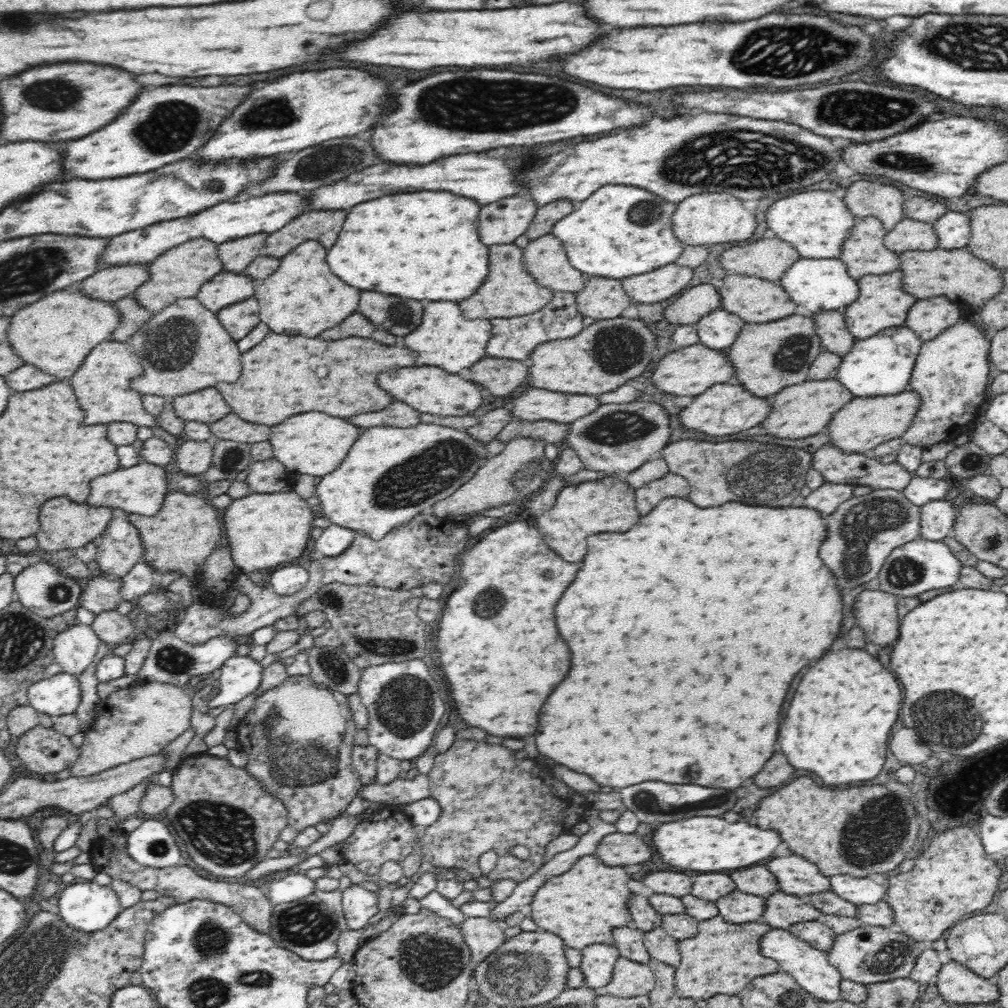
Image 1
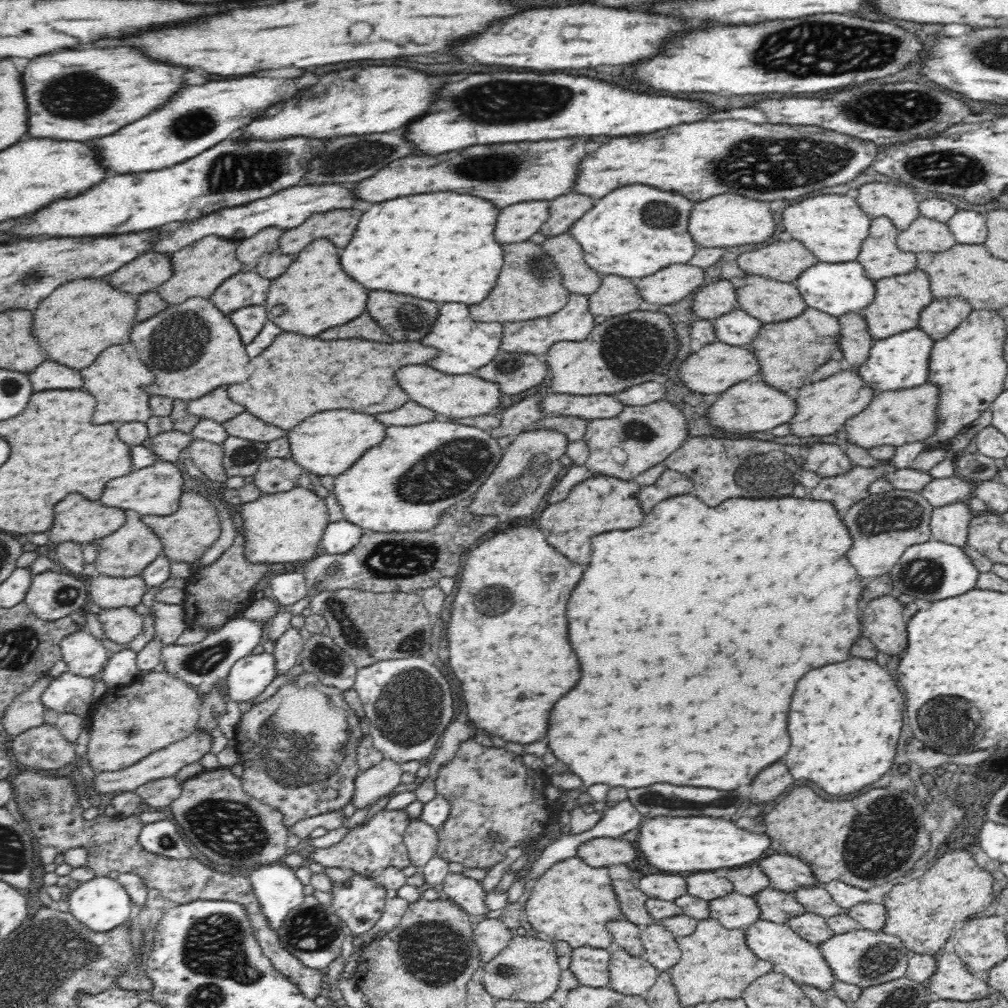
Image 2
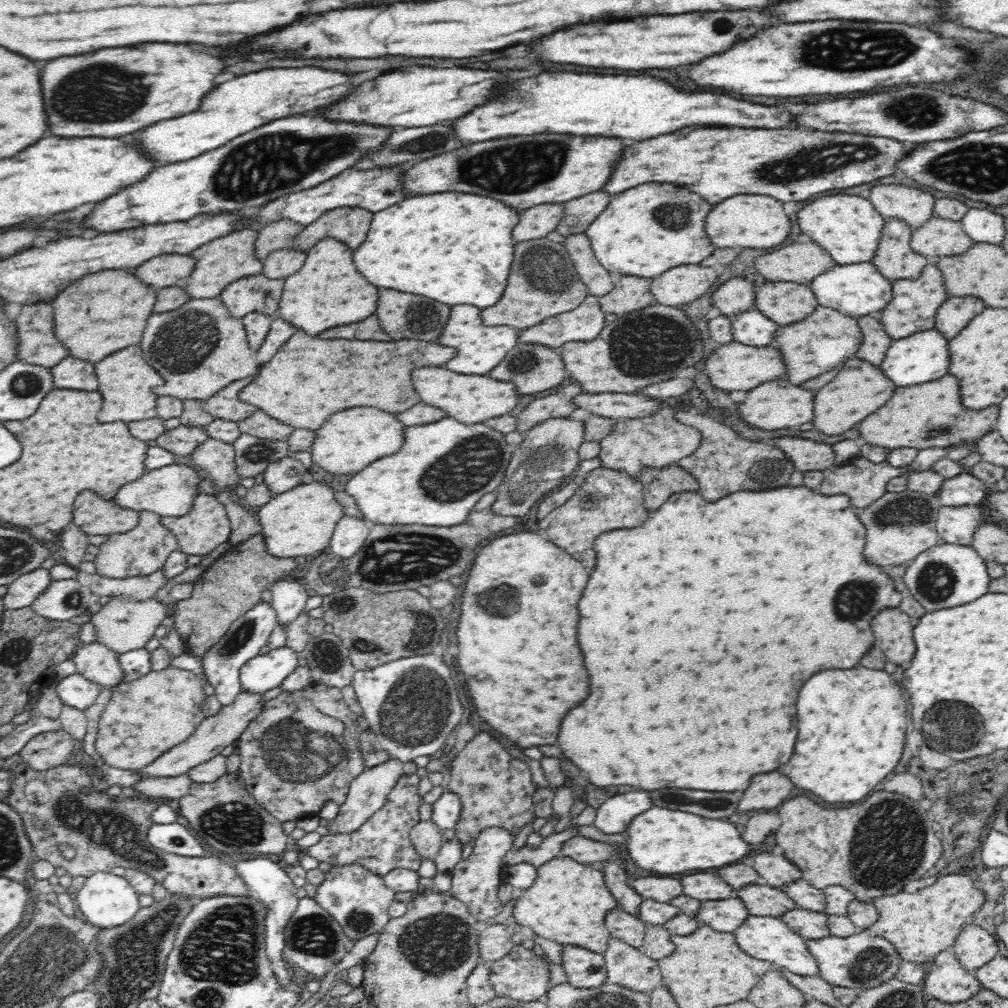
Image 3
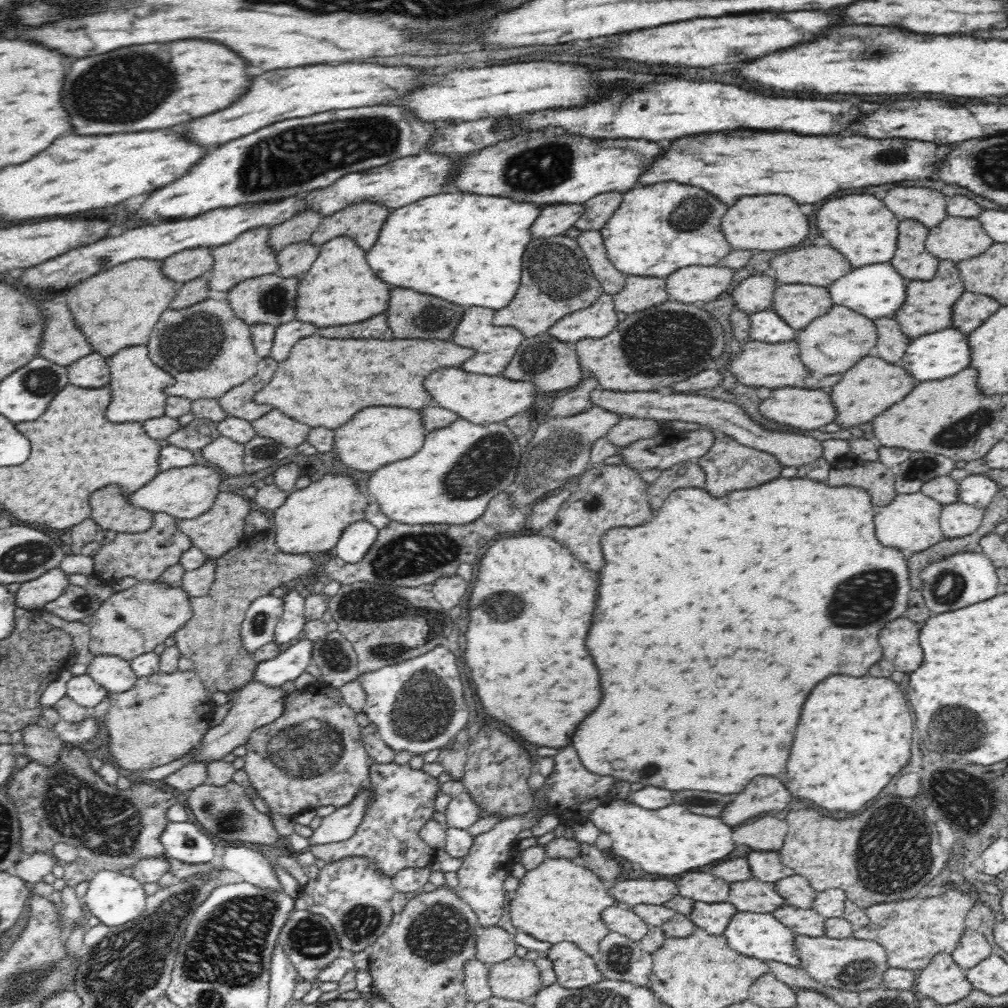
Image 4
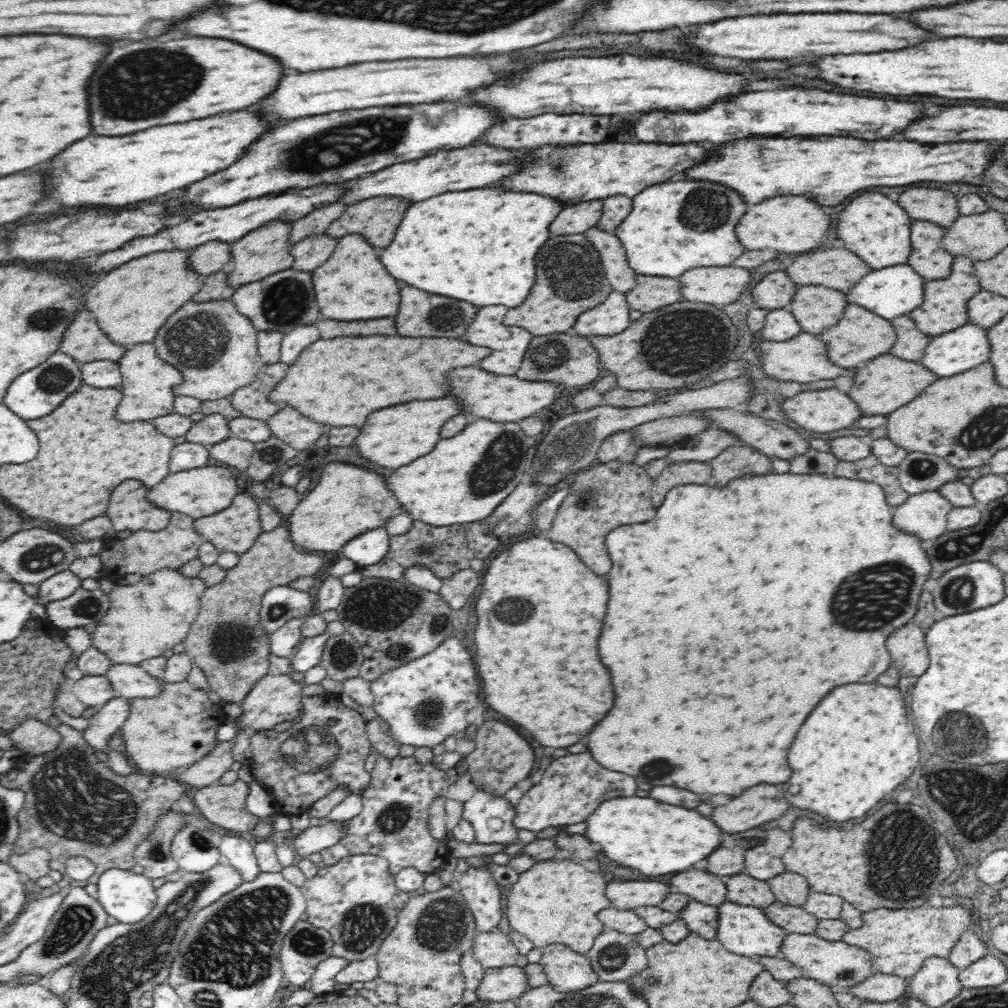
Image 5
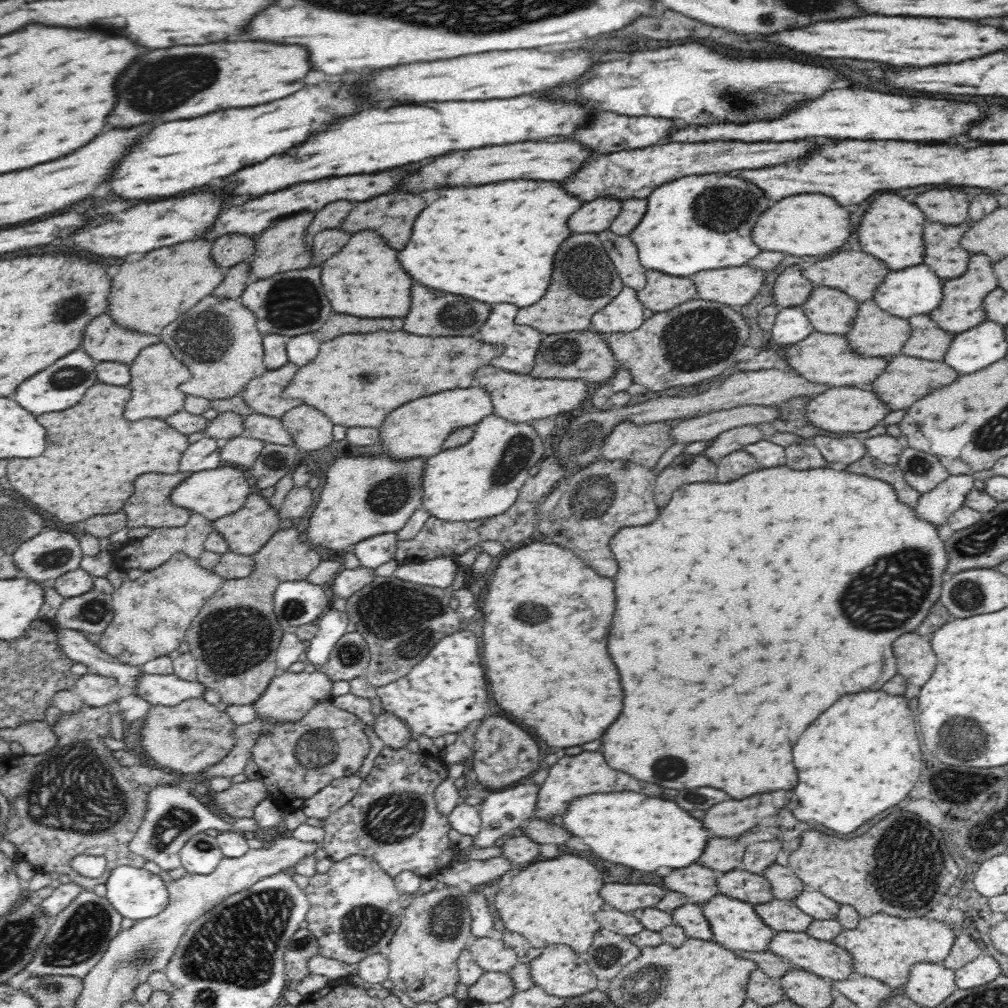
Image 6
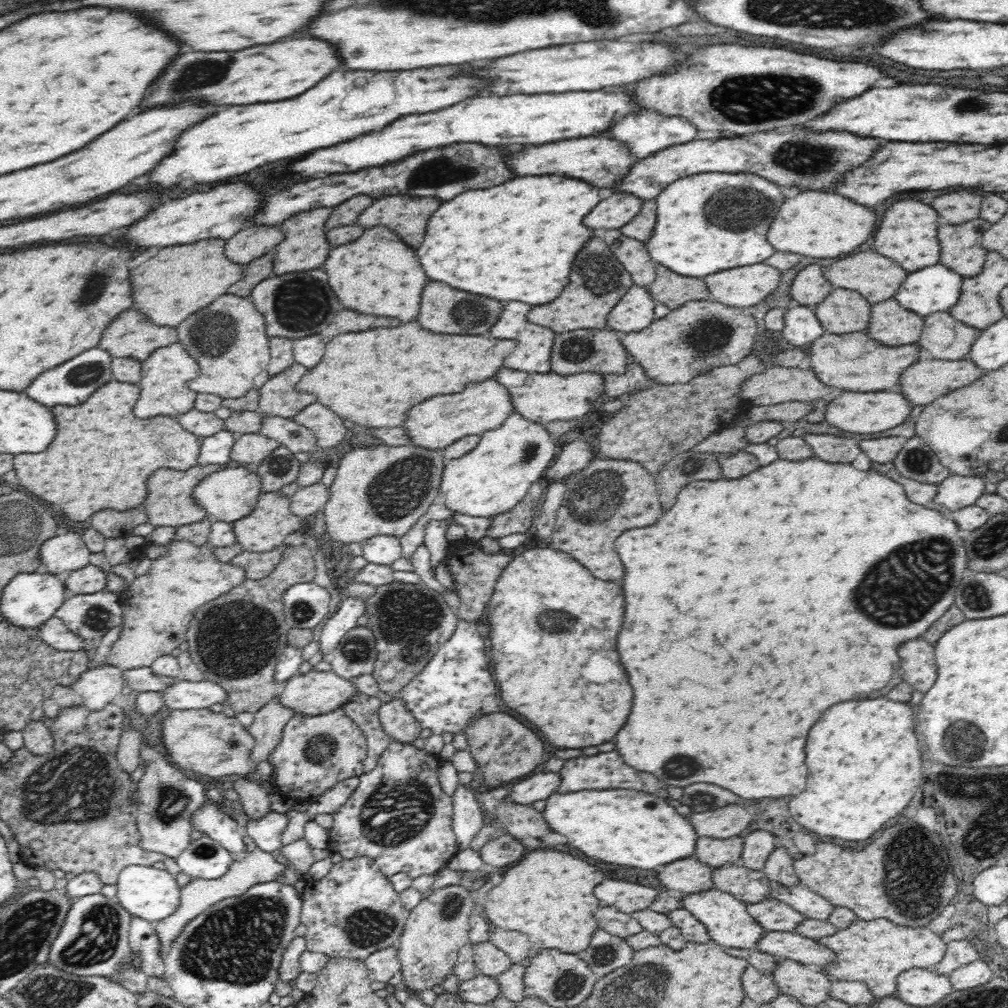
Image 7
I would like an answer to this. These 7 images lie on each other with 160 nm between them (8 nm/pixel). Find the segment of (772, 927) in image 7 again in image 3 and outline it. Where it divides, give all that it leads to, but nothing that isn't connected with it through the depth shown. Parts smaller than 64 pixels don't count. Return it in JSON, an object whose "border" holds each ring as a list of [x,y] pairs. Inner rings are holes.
{"border":[[[800,907],[782,912],[780,917],[792,932],[806,939],[821,939],[830,936],[827,914],[814,912]]]}

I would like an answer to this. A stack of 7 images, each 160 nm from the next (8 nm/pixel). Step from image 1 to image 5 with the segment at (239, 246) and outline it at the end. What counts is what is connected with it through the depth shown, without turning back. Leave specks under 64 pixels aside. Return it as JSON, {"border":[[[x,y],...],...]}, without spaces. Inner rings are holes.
{"border":[[[336,202],[336,204],[330,204],[326,208],[320,208],[320,210],[314,210],[312,214],[308,214],[306,218],[299,218],[294,221],[292,227],[292,236],[289,236],[291,244],[300,242],[306,236],[312,236],[312,234],[320,234],[320,232],[326,232],[326,228],[344,214],[346,210],[346,204],[342,202]]]}

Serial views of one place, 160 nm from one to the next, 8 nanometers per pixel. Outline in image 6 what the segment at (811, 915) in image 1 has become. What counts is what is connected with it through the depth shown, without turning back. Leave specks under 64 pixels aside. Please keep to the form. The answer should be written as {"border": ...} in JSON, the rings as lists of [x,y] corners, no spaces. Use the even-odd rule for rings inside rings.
{"border":[[[732,869],[722,873],[718,880],[718,890],[722,894],[746,901],[753,906],[773,900],[770,881],[762,874],[753,874],[746,869]]]}

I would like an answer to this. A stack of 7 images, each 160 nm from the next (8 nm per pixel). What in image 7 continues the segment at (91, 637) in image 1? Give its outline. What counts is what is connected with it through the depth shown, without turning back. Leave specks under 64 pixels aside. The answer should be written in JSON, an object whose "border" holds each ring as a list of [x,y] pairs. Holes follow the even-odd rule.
{"border":[[[180,678],[178,684],[161,692],[164,705],[171,710],[202,710],[216,704],[228,705],[228,691],[220,684],[204,678],[202,681],[187,681]]]}

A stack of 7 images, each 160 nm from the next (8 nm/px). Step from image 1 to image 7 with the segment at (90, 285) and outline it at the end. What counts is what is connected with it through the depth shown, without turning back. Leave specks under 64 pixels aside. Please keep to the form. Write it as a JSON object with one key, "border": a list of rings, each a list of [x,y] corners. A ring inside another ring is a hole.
{"border":[[[252,226],[238,232],[226,242],[225,255],[232,262],[247,265],[272,252],[284,239],[285,232],[282,232],[280,226]]]}

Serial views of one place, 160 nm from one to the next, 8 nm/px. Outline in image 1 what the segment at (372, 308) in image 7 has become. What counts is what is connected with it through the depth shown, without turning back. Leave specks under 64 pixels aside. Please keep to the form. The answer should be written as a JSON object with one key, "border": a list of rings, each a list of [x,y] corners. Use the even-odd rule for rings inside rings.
{"border":[[[316,240],[304,241],[298,248],[293,248],[286,256],[282,257],[282,264],[276,272],[259,282],[255,288],[255,297],[260,304],[260,318],[264,324],[268,324],[276,334],[306,334],[306,336],[318,336],[324,330],[340,324],[344,318],[354,314],[358,310],[360,290],[340,282],[338,276],[334,276],[326,264],[326,248]]]}

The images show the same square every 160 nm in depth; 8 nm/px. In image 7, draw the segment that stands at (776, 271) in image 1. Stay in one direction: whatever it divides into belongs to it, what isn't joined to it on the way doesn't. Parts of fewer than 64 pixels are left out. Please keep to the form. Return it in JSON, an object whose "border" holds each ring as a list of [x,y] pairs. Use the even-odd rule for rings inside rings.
{"border":[[[858,252],[835,260],[832,266],[826,268],[826,279],[835,288],[845,288],[859,292],[870,304],[880,304],[884,300],[895,298],[906,275],[910,273],[904,270],[895,260],[878,252]]]}

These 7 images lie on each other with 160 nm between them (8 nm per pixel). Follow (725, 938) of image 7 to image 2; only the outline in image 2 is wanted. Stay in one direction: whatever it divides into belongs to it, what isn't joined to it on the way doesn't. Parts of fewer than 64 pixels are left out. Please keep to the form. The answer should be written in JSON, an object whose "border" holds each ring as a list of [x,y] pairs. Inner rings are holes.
{"border":[[[758,919],[744,930],[744,934],[748,948],[759,959],[772,963],[777,972],[784,973],[797,984],[809,984],[822,990],[831,989],[834,975],[818,945],[804,940],[804,937],[796,934],[786,923]]]}

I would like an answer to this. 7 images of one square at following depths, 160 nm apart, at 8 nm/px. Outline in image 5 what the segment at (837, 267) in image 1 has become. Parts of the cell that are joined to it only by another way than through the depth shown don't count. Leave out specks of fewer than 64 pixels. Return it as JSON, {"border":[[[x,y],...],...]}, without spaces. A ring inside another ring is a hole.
{"border":[[[908,263],[892,265],[870,272],[845,295],[848,303],[859,304],[886,320],[893,321],[902,315],[908,315],[915,308],[924,304],[926,280]]]}

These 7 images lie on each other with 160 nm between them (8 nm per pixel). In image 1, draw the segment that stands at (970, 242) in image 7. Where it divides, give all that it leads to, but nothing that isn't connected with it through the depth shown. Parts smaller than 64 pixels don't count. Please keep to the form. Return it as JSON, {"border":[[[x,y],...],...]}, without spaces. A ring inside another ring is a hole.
{"border":[[[873,216],[859,218],[860,220],[856,220],[856,224],[852,228],[852,236],[845,240],[841,252],[842,262],[848,267],[848,273],[850,273],[852,279],[858,280],[868,275],[885,275],[900,269],[899,253],[886,248],[884,244],[888,230],[884,229],[884,225],[880,223],[880,220]]]}

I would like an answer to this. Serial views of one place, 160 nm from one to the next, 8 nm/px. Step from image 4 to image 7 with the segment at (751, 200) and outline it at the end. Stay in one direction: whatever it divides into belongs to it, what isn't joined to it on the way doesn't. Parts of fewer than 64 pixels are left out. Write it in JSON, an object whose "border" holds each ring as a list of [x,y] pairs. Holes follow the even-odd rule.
{"border":[[[801,192],[796,198],[786,198],[782,210],[770,223],[768,242],[782,252],[792,252],[812,258],[841,258],[852,254],[876,230],[874,210],[850,202],[840,194]]]}

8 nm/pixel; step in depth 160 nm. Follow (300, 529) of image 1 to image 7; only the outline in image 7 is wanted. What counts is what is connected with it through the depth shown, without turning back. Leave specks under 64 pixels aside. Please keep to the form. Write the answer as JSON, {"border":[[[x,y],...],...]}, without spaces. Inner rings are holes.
{"border":[[[381,444],[358,448],[335,461],[338,467],[330,496],[323,509],[326,537],[332,541],[362,543],[378,535],[402,537],[420,517],[426,514],[434,498],[440,494],[442,449],[430,450],[421,446]]]}

